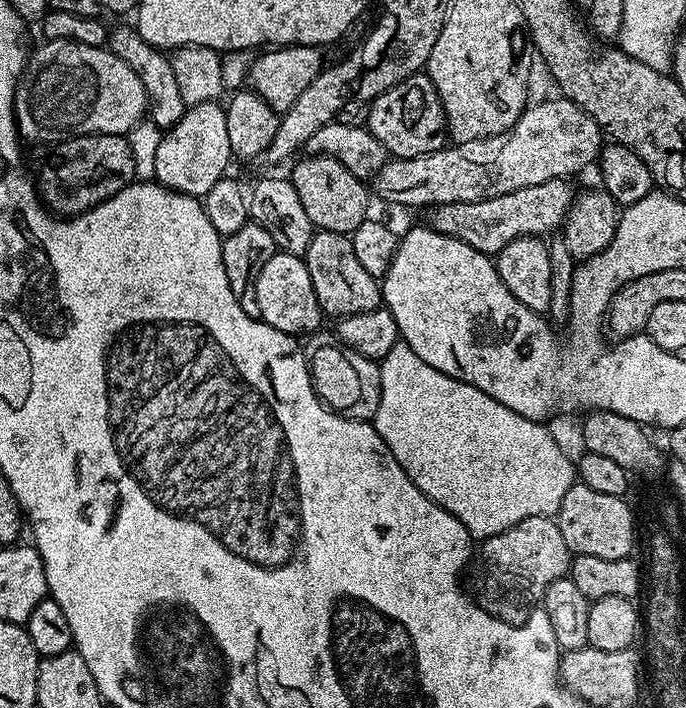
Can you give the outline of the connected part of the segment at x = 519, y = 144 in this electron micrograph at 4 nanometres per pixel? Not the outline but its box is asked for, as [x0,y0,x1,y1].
[370,98,602,208]

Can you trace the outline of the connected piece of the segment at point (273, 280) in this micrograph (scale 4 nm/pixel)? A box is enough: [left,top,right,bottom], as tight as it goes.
[256,250,322,337]

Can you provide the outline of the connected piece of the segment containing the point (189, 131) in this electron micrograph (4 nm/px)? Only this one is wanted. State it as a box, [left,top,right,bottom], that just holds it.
[154,101,232,198]

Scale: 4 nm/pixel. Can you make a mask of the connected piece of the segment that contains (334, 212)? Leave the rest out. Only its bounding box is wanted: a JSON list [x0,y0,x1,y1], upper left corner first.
[290,154,370,234]

